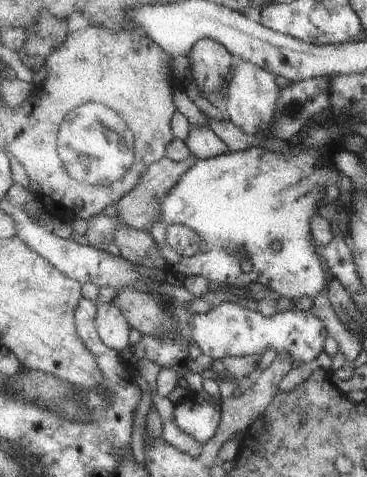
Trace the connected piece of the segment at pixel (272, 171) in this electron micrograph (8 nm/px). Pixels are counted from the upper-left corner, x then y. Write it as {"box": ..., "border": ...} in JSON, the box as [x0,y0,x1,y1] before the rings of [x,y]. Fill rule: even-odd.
{"box":[149,120,342,300],"border":[[[338,120],[312,123],[310,130],[300,138],[300,146],[289,144],[290,150],[285,153],[257,146],[242,151],[230,151],[228,154],[209,159],[200,159],[200,162],[184,176],[184,180],[180,180],[180,184],[172,194],[164,200],[164,216],[160,216],[160,220],[149,230],[156,238],[160,252],[168,260],[170,269],[180,274],[184,273],[186,277],[202,274],[211,281],[240,286],[245,291],[246,286],[252,282],[260,282],[292,300],[304,296],[315,300],[316,296],[320,296],[320,292],[324,292],[327,288],[328,271],[324,268],[319,249],[314,242],[310,221],[315,214],[320,214],[319,203],[324,202],[325,198],[332,199],[332,194],[324,196],[324,186],[320,182],[322,180],[332,182],[334,172],[328,168],[318,168],[318,164],[322,162],[320,156],[322,152],[328,150],[330,142],[334,138],[340,138],[340,126],[342,124]],[[173,224],[190,226],[198,234],[202,234],[204,246],[196,256],[186,257],[170,246],[168,228]],[[276,243],[282,243],[283,247],[276,249]],[[248,256],[254,260],[255,268],[246,273],[242,262]]]}

